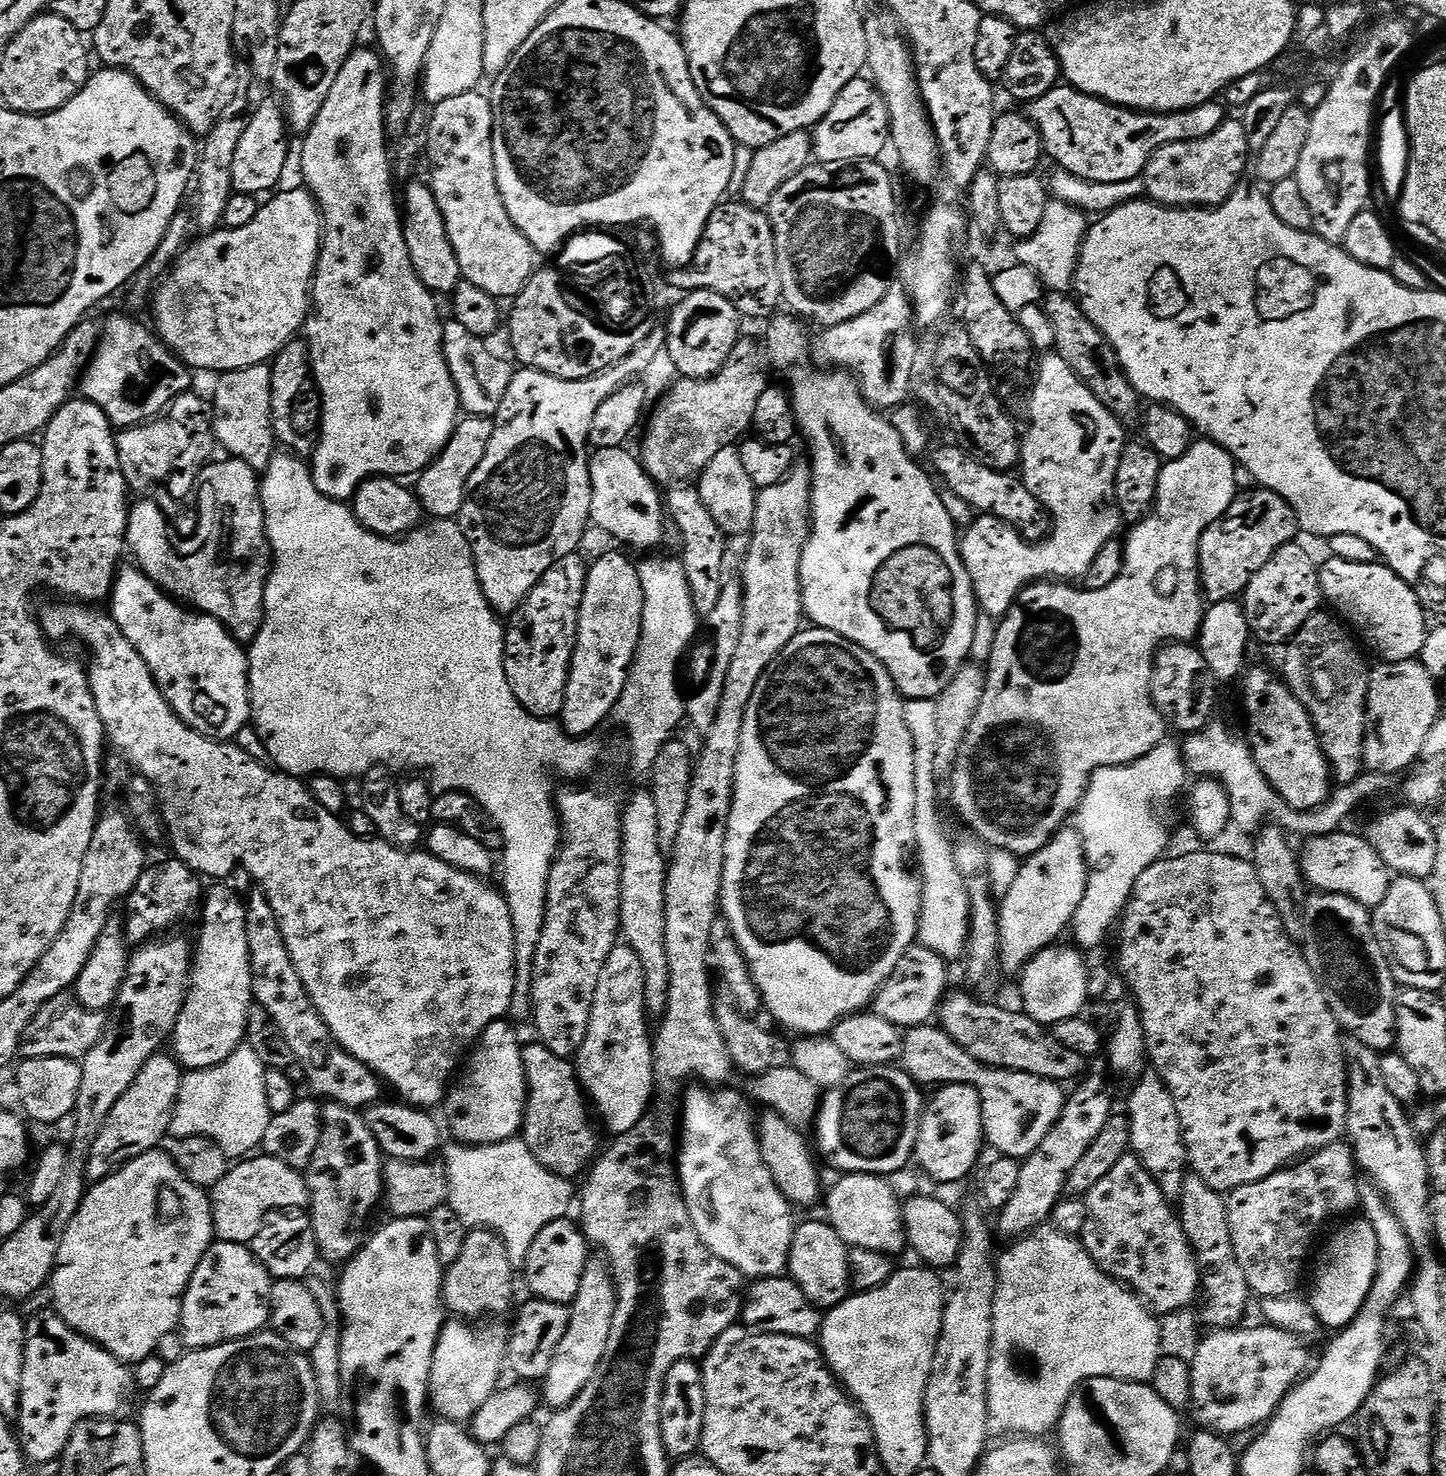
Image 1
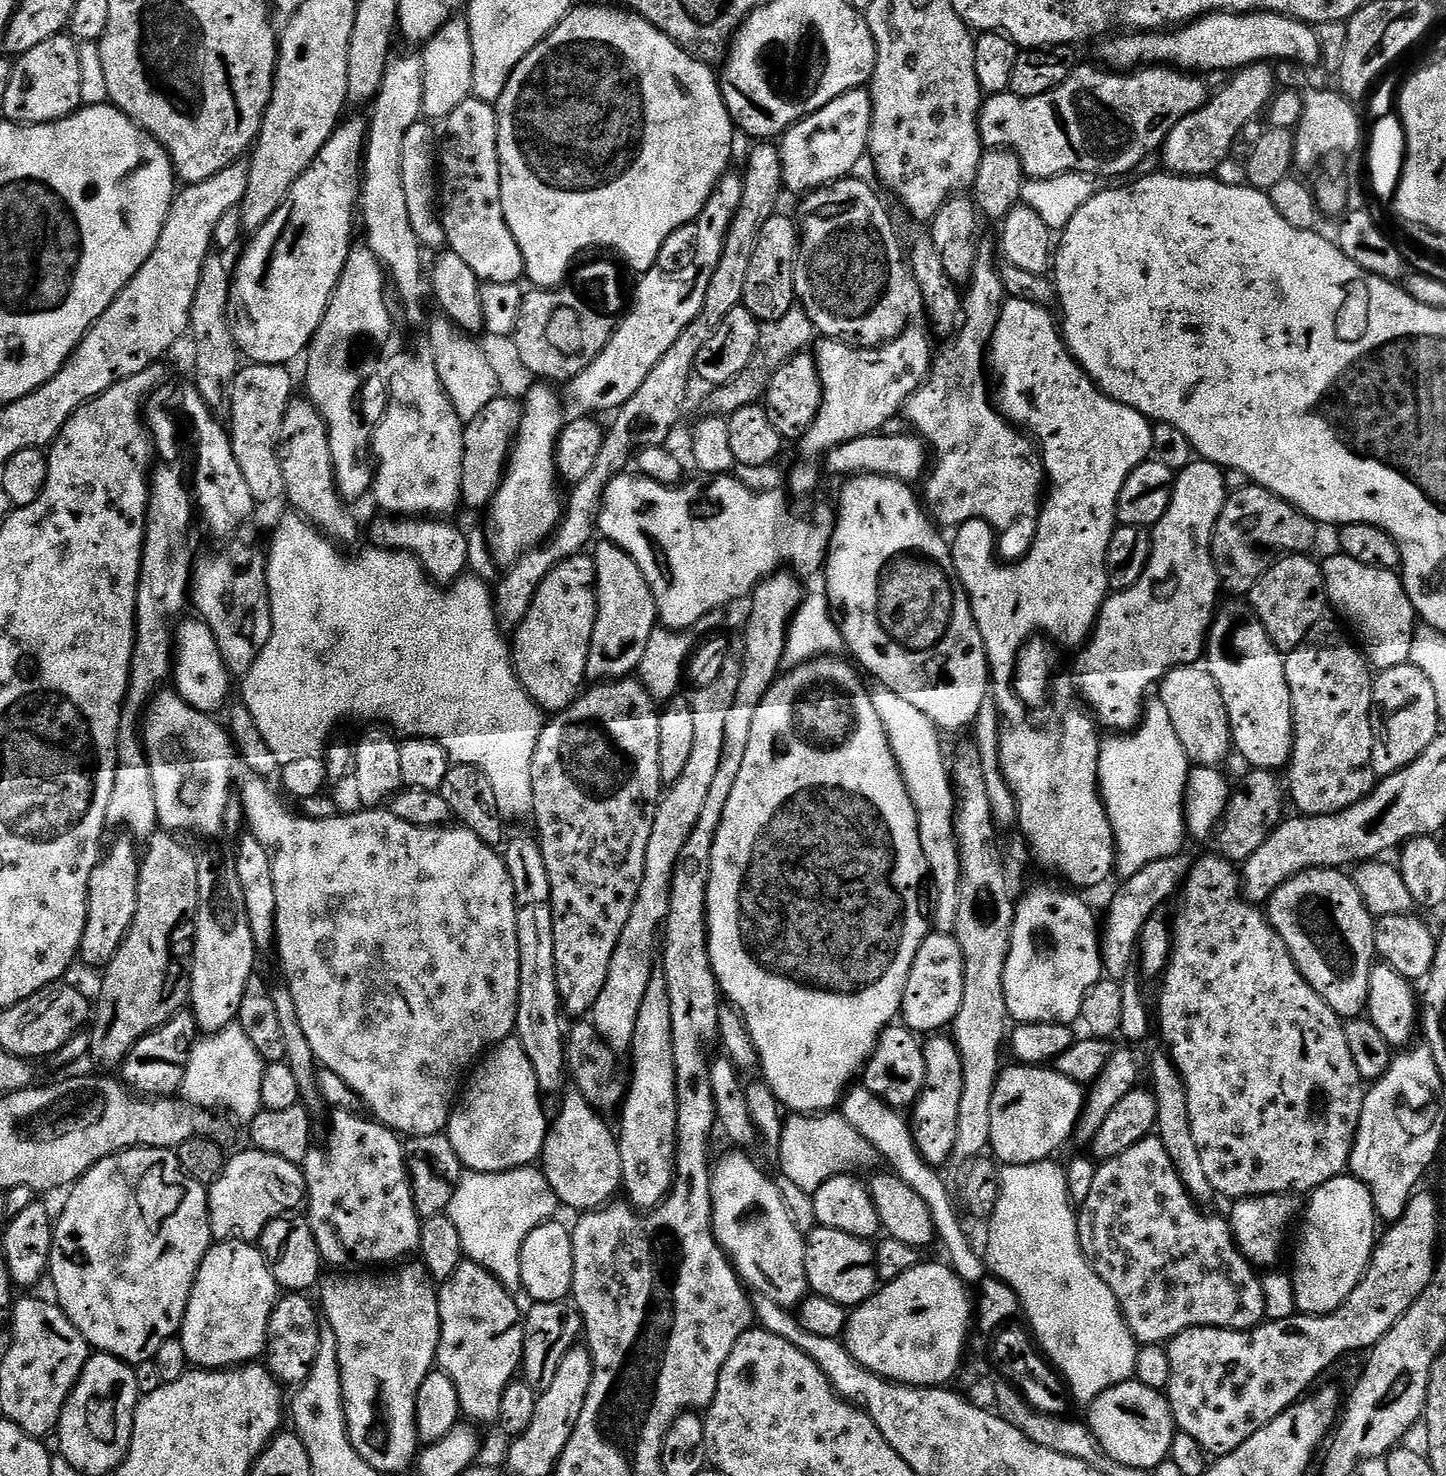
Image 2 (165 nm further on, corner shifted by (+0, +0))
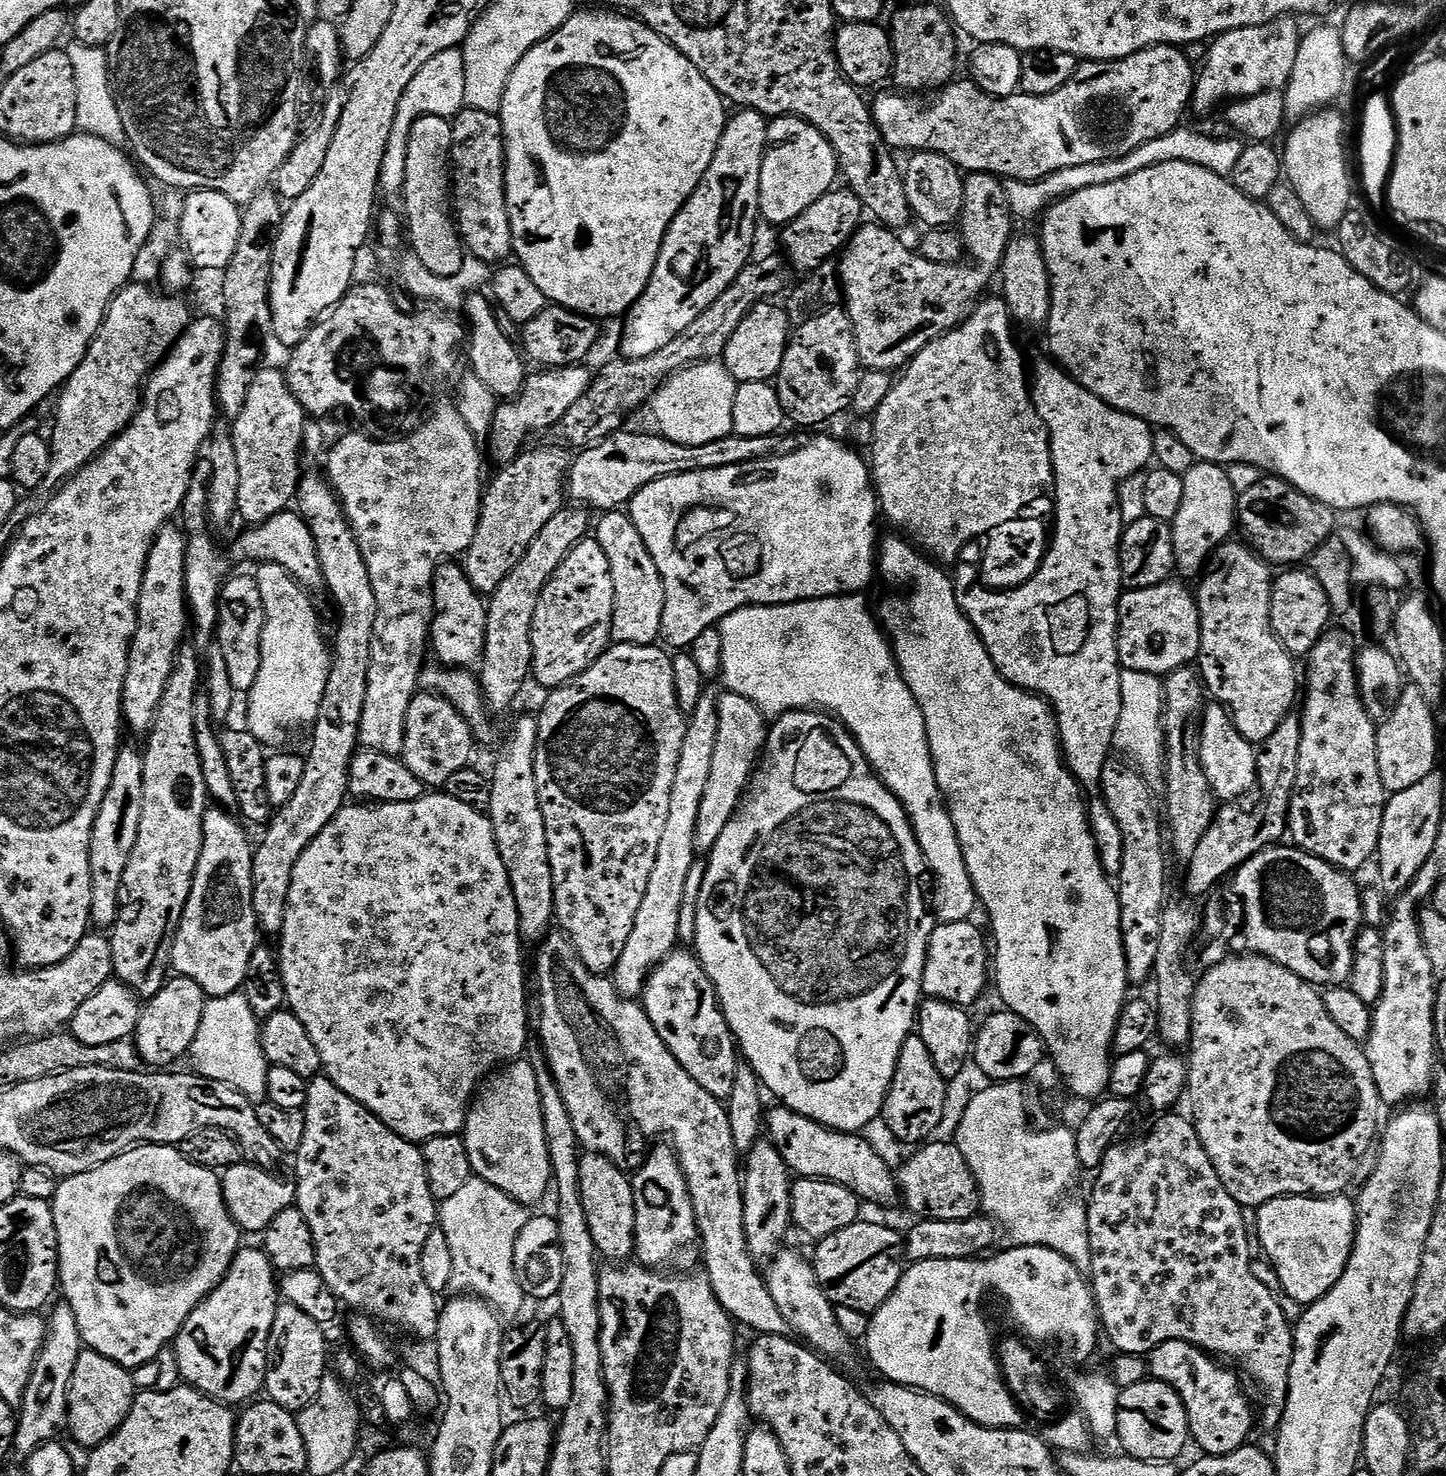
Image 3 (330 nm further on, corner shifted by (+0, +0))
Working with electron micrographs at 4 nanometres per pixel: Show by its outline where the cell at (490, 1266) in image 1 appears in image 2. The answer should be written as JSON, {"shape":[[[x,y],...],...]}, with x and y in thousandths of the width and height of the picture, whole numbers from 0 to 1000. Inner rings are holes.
{"shape":[[[323,852],[319,854],[317,860],[304,871],[303,877],[304,911],[302,924],[304,929],[308,930],[314,938],[319,957],[324,963],[330,965],[342,965],[347,955],[347,944],[361,927],[361,886],[360,889],[354,879],[356,877],[344,864]]]}

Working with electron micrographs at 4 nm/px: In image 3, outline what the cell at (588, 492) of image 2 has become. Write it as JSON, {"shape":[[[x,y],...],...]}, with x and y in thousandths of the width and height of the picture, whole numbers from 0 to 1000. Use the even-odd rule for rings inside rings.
{"shape":[[[395,343],[388,344],[386,348],[383,348],[383,351],[380,351],[380,354],[378,354],[378,356],[375,356],[375,362],[372,362],[372,364],[367,367],[364,375],[361,375],[361,381],[358,381],[358,383],[355,383],[355,386],[350,389],[350,392],[347,392],[346,396],[337,404],[336,438],[331,451],[331,460],[332,467],[335,470],[335,478],[340,483],[350,482],[359,473],[362,463],[366,463],[368,457],[368,422],[369,413],[372,413],[372,405],[375,405],[375,400],[378,400],[378,394],[380,394],[380,392],[385,388],[391,375],[394,375],[394,373],[407,362],[408,352],[407,355],[406,350],[407,348],[403,343],[396,343],[398,344]]]}

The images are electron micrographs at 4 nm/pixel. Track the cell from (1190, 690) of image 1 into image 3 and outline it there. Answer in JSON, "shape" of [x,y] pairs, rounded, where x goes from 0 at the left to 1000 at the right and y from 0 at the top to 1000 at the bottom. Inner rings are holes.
{"shape":[[[835,476],[833,478],[833,482],[830,484],[830,516],[831,522],[834,522],[834,527],[838,533],[838,539],[844,543],[858,543],[860,539],[869,533],[870,526],[869,524],[869,508],[869,505],[866,504],[856,495],[852,488],[852,484],[849,480],[843,476]]]}

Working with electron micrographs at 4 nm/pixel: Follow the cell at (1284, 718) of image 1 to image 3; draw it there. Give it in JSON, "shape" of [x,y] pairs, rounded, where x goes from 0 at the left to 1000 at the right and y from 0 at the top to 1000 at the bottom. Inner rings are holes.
{"shape":[[[847,367],[838,375],[835,383],[834,387],[832,388],[831,392],[829,394],[830,399],[826,399],[826,403],[827,404],[827,410],[830,414],[830,443],[828,445],[828,455],[831,459],[831,463],[836,470],[838,469],[842,475],[846,477],[849,482],[852,484],[853,492],[856,495],[856,497],[859,497],[859,500],[862,500],[866,504],[871,505],[871,504],[876,500],[878,500],[878,497],[881,497],[882,493],[884,489],[887,489],[887,486],[891,485],[893,476],[897,476],[898,474],[898,455],[896,458],[896,453],[895,451],[895,445],[887,439],[884,435],[884,432],[880,428],[878,424],[878,405],[880,404],[880,394],[881,392],[881,388],[873,377],[869,377],[866,373],[862,368],[857,367],[858,369],[852,369],[853,367]]]}

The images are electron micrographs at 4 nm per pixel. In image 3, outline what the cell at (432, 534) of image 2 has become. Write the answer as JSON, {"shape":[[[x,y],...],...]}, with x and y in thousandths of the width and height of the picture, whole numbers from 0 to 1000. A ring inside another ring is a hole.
{"shape":[[[308,381],[302,384],[299,392],[299,413],[297,439],[302,441],[302,446],[306,447],[304,449],[317,454],[331,451],[336,438],[337,411],[335,404],[329,400],[317,381]]]}

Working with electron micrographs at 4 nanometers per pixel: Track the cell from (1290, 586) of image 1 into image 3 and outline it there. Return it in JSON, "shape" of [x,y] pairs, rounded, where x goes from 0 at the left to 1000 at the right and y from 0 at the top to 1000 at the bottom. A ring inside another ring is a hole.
{"shape":[[[896,383],[882,391],[880,394],[880,404],[878,405],[878,424],[884,432],[884,435],[895,446],[903,446],[906,440],[919,425],[918,419],[923,417],[921,409],[918,407],[917,400],[914,400],[914,394],[907,386]]]}

